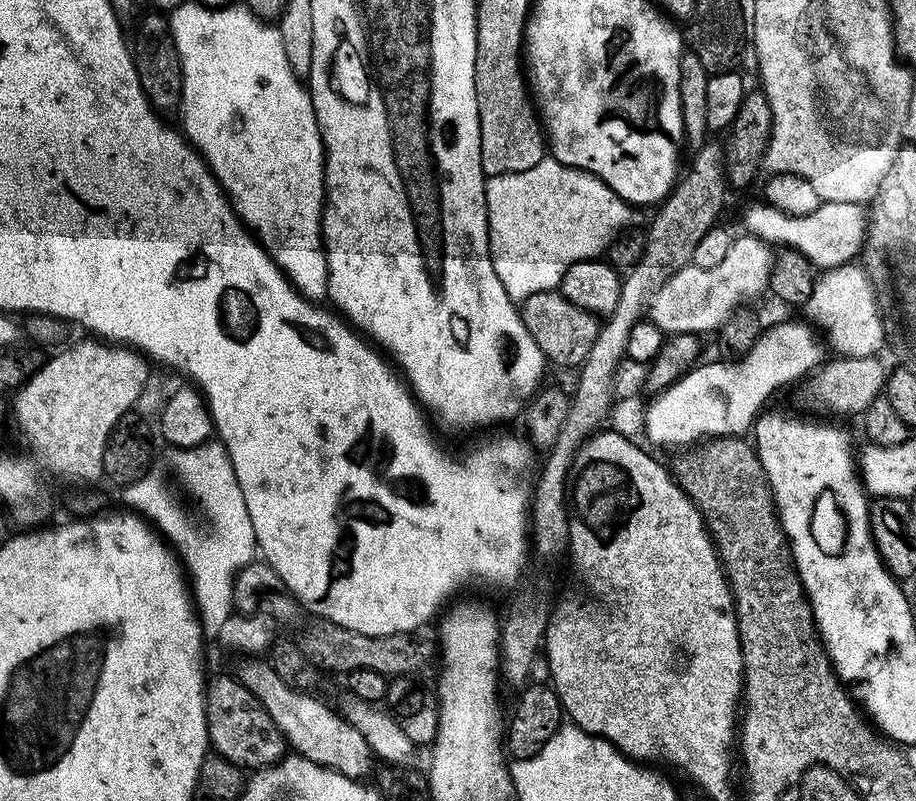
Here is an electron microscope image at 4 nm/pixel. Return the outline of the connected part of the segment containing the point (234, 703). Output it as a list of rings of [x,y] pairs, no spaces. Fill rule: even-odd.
[[[235,675],[216,676],[213,680],[211,677],[207,681],[204,690],[204,709],[206,710],[208,743],[215,755],[226,758],[245,770],[265,768],[284,759],[286,741],[282,730],[278,730],[278,726],[274,724],[274,718],[270,718],[270,714],[266,714],[262,702],[258,702],[258,698],[254,698],[254,694],[250,694],[250,690],[246,690],[246,686],[242,686],[242,682],[236,679]]]

